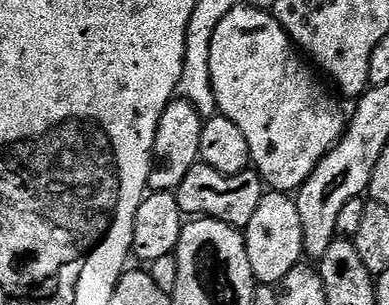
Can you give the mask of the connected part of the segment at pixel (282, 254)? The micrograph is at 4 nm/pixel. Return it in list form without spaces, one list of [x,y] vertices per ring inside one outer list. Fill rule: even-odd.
[[[265,192],[259,200],[259,208],[255,208],[255,216],[251,216],[251,224],[244,227],[245,247],[247,256],[251,260],[254,279],[261,284],[276,284],[291,272],[302,261],[305,253],[303,244],[303,224],[299,224],[299,212],[296,201],[285,192]]]

